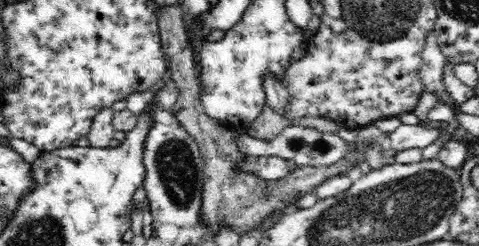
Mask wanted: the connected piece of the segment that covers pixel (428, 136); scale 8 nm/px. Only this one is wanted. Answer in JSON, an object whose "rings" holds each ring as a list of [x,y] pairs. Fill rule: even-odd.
{"rings":[[[402,123],[397,130],[387,136],[386,140],[392,153],[397,153],[412,147],[426,148],[442,133],[446,132],[448,132],[447,125],[444,124],[438,126],[429,126],[429,124],[407,126],[407,124]]]}

